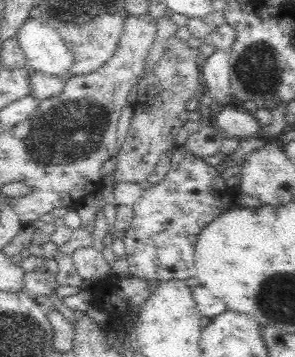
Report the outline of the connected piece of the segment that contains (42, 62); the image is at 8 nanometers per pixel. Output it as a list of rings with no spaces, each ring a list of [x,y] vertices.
[[[40,16],[29,17],[23,22],[22,27],[17,31],[16,42],[25,55],[27,68],[52,76],[59,76],[64,81],[71,77],[68,75],[68,71],[74,61],[72,54],[58,32],[44,23]]]

